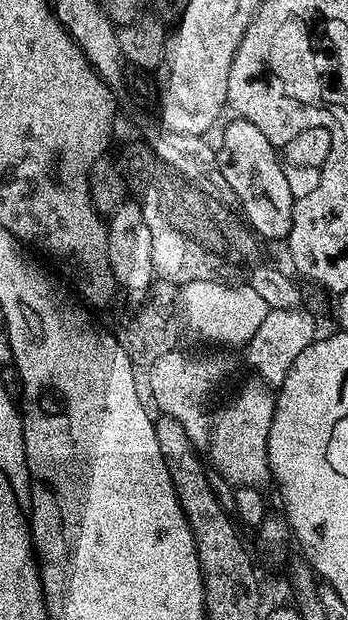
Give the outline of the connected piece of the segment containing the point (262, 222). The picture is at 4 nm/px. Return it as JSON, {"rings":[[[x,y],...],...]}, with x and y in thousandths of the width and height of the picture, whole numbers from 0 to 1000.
{"rings":[[[675,187],[641,210],[641,224],[624,229],[629,269],[647,290],[678,310],[684,331],[698,332],[710,361],[747,385],[822,385],[842,361],[842,335],[851,321],[830,306],[830,294],[813,276],[816,263],[796,247],[793,231],[761,226],[739,200]]]}

